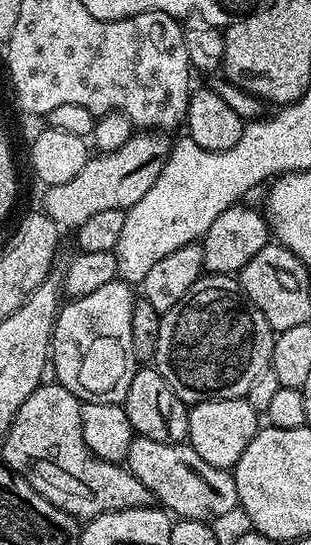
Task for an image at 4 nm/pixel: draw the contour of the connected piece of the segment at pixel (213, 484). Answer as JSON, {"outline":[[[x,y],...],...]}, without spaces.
{"outline":[[[135,435],[124,464],[132,475],[148,486],[151,497],[175,517],[214,522],[217,516],[226,516],[239,507],[233,471],[204,462],[189,442],[169,444]]]}

